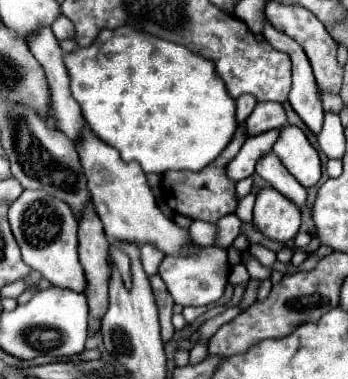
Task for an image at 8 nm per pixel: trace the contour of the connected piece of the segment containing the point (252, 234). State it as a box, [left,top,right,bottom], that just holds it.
[244,225,286,251]

